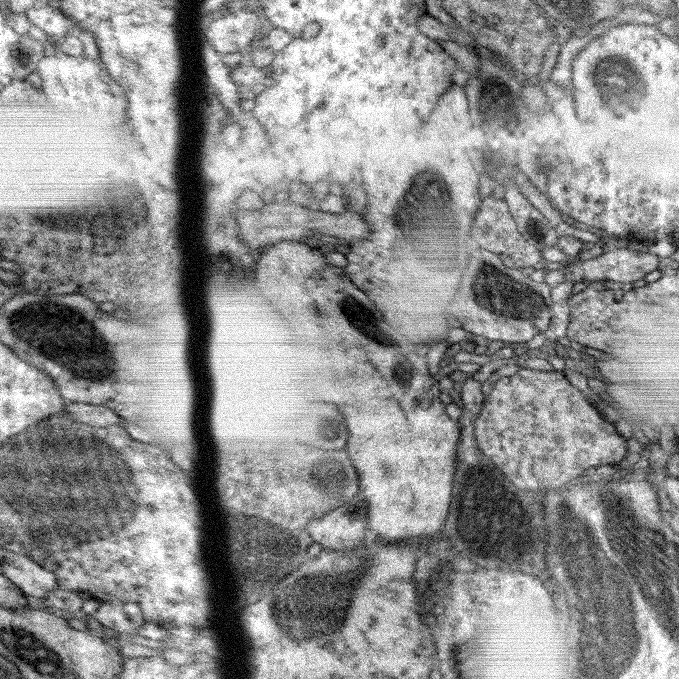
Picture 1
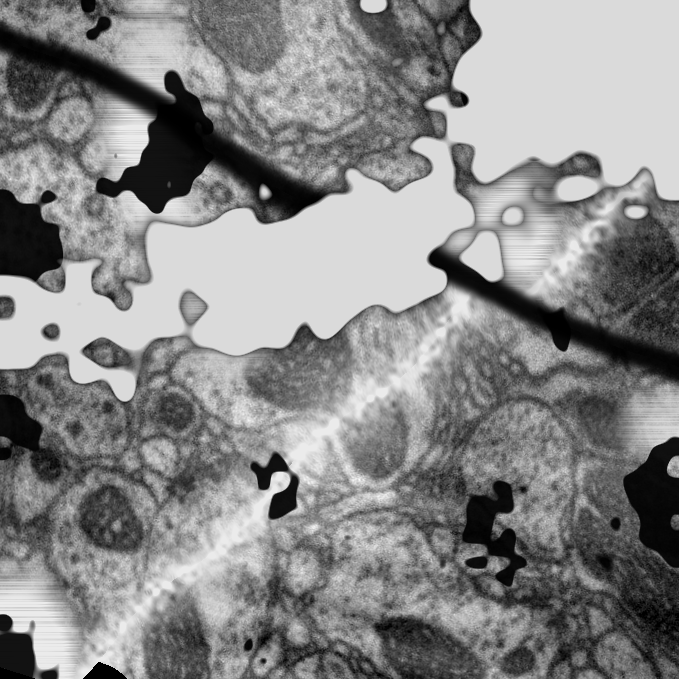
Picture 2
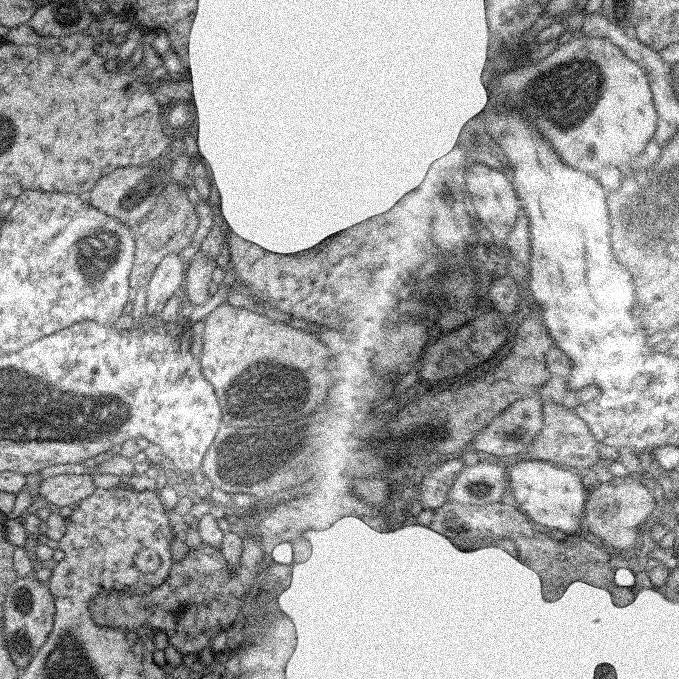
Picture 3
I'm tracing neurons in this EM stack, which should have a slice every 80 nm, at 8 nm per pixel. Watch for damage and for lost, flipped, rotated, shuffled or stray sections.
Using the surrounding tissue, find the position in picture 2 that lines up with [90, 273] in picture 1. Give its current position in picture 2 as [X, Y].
[315, 27]

